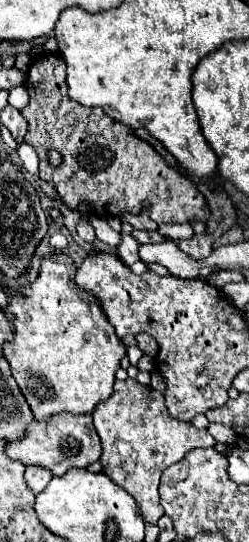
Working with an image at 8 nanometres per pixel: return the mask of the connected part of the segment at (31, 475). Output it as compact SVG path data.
M27 466L25 468L25 482L33 494L39 494L49 484L51 478L53 478L53 474L49 474L49 470L45 470L41 466Z

